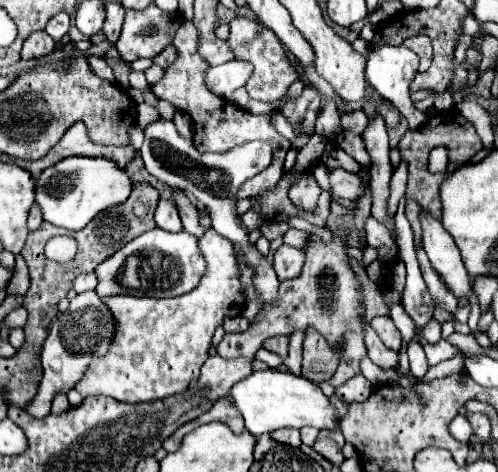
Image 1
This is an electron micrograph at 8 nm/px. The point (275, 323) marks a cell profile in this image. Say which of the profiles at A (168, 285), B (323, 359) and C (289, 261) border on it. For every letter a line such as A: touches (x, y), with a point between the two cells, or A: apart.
A: apart
B: touches (322, 336)
C: touches (300, 271)

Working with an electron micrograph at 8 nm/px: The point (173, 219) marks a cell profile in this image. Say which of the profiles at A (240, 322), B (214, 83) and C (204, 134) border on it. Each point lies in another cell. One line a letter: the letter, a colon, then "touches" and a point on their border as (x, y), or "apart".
A: apart
B: apart
C: apart

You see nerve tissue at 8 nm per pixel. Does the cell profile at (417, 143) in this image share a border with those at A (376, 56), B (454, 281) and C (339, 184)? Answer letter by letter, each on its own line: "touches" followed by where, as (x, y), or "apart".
A: touches (421, 124)
B: touches (431, 216)
C: apart

